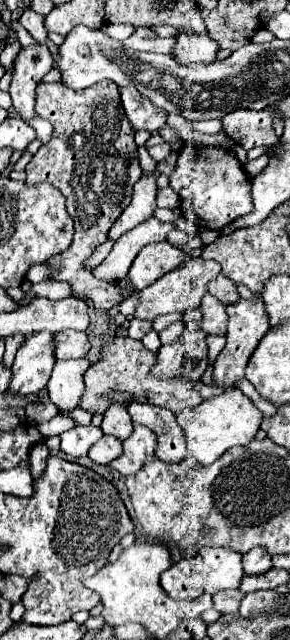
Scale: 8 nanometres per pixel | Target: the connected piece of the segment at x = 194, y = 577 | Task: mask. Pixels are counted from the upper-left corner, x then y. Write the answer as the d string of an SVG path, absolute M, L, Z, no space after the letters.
M203 547L195 557L183 559L175 563L171 569L163 571L161 587L173 599L195 599L203 593L213 595L223 589L239 589L241 579L243 579L243 567L239 553L225 547Z

